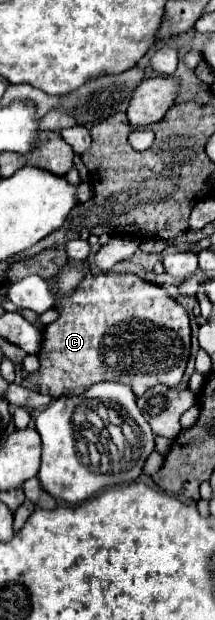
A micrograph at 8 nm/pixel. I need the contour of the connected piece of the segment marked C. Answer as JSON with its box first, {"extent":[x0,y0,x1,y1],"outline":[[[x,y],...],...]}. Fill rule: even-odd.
{"extent":[28,261,190,399],"outline":[[[68,261],[66,267],[80,267],[84,277],[70,295],[56,299],[54,309],[58,311],[58,319],[42,331],[42,346],[37,355],[40,367],[29,374],[28,380],[41,393],[52,395],[54,399],[62,395],[80,395],[100,381],[128,385],[136,397],[142,397],[158,383],[176,387],[190,357],[190,321],[186,309],[172,301],[162,287],[132,273],[92,273],[86,261]]]}

